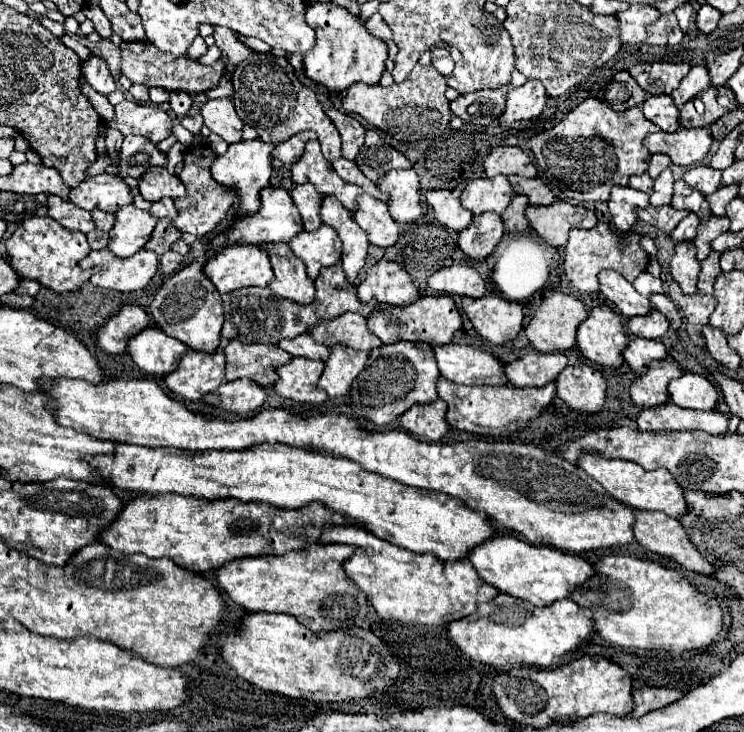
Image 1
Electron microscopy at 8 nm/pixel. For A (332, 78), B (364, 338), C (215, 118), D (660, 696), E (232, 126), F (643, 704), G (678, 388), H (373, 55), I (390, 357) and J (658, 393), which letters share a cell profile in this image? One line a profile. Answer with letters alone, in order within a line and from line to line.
A H
B
C E
D F
G
I
J

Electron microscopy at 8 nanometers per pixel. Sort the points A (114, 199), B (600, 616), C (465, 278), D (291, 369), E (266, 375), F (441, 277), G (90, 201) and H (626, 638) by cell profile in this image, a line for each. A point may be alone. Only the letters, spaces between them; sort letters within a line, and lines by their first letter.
A G
B H
C F
D
E

